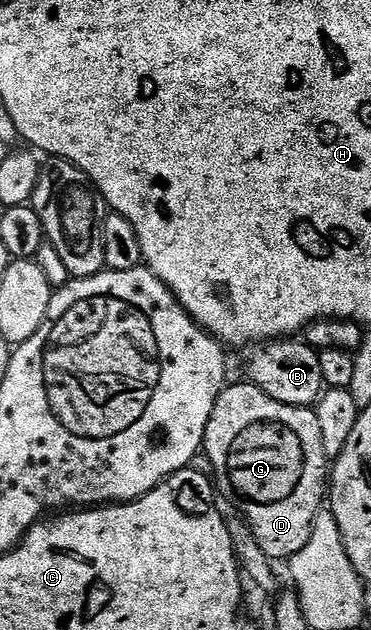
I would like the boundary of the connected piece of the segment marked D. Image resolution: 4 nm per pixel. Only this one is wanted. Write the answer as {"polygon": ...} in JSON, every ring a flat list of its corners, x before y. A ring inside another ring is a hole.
{"polygon":[[249,381,233,383,231,382,223,387,220,397,212,409,212,417,208,417,204,459,206,455,207,461,210,462,211,468,209,467,209,470,216,480,217,494,229,506,234,507,241,513,256,537,256,545,260,545,260,549,264,549,264,553,271,561,279,561,278,559,288,561,296,553,300,553,300,549,304,549,304,545,308,545,312,525,316,521,318,512,323,510,324,496,328,491,328,460,324,453,324,441,320,441,320,421,314,410,309,407,284,405,280,401,265,395,259,387,254,386],[262,419,284,421,286,425,290,425,298,433,300,441,306,447,306,469,304,469,304,473,308,473,308,479,304,479,306,483,298,483,296,493,292,497,288,497,288,501,280,501,280,503,274,503,270,507,268,505,244,507,238,501,232,501,232,497,228,497,226,477,224,477,224,471,222,471,224,459,226,459,226,451,228,451,230,443,240,433,240,429,244,429,252,421,262,421]]}

